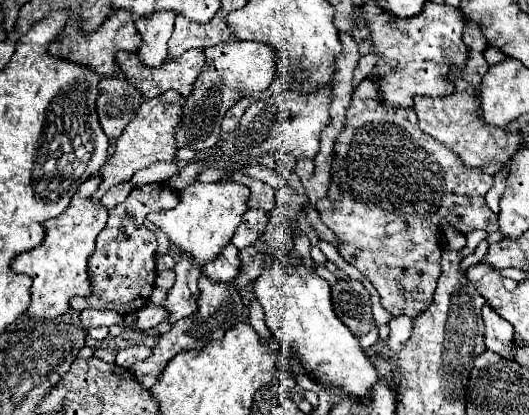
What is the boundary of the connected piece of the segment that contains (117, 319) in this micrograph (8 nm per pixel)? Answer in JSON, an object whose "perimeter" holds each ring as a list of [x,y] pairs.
{"perimeter":[[[86,309],[80,312],[79,318],[86,329],[124,325],[124,317],[120,317],[116,311],[108,309]]]}

